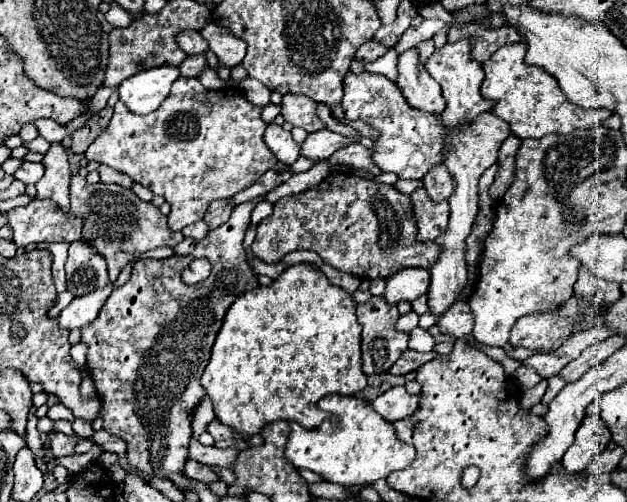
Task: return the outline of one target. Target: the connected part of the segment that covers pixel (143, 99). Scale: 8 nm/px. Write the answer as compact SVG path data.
M161 65L161 67L153 67L131 75L117 89L119 89L121 101L133 113L151 113L169 95L169 89L179 75L181 75L179 67Z

